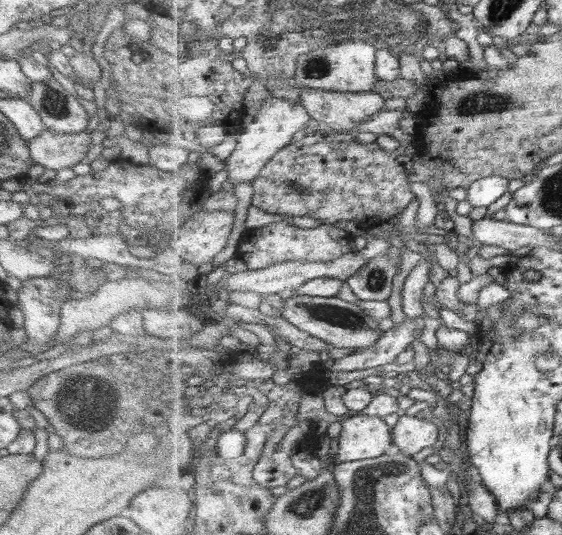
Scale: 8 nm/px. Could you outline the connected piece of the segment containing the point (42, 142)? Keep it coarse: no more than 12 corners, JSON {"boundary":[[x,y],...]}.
{"boundary":[[45,128],[26,142],[34,164],[54,171],[83,161],[86,130]]}

